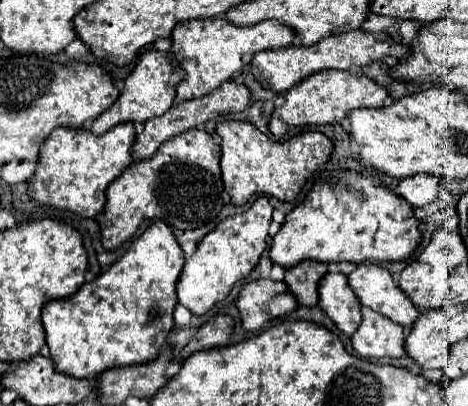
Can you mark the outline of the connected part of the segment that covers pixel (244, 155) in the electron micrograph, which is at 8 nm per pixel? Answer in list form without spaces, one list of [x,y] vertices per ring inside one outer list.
[[[236,120],[220,122],[216,126],[216,132],[222,138],[220,170],[224,190],[230,194],[232,204],[236,206],[246,204],[254,192],[274,196],[286,202],[294,200],[300,194],[304,182],[310,178],[310,174],[320,164],[324,164],[332,152],[332,142],[322,132],[304,132],[290,140],[276,142],[262,134],[254,124]]]

